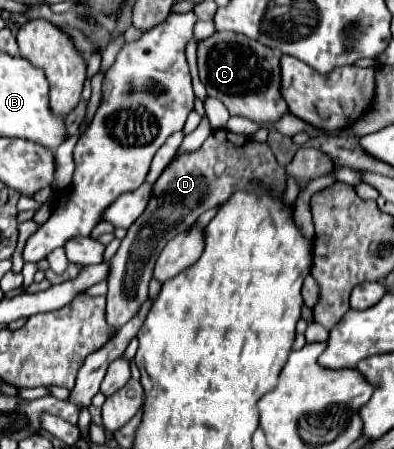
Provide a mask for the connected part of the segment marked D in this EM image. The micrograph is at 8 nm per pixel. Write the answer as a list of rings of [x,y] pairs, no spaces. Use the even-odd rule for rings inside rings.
[[[224,128],[214,130],[198,150],[178,154],[164,168],[160,178],[154,182],[144,214],[140,214],[140,218],[128,228],[118,252],[110,260],[106,320],[112,328],[112,336],[130,318],[134,318],[146,302],[152,270],[164,244],[168,244],[176,232],[190,228],[200,214],[226,202],[234,190],[248,188],[248,182],[254,178],[274,188],[274,192],[282,192],[286,186],[286,170],[276,162],[268,142],[256,142],[246,134],[236,134]]]

